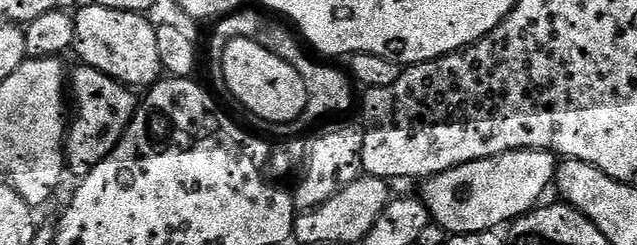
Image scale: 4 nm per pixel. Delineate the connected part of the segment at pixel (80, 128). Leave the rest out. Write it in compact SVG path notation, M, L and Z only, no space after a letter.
M81 64L71 74L71 102L77 105L77 115L72 115L65 135L65 161L70 175L84 176L90 174L119 144L127 132L131 120L139 105L130 87L119 80L99 72L95 68Z

